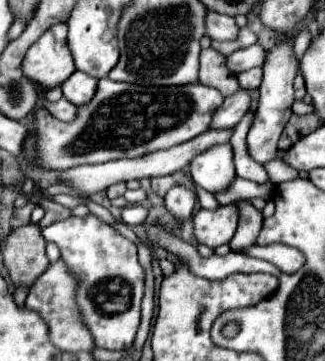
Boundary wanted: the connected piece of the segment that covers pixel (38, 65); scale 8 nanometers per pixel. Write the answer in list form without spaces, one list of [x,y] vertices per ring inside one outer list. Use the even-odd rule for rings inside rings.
[[[56,24],[40,36],[40,40],[26,52],[22,62],[24,74],[42,84],[44,88],[54,88],[62,84],[76,68],[72,52],[68,52],[68,24]]]

